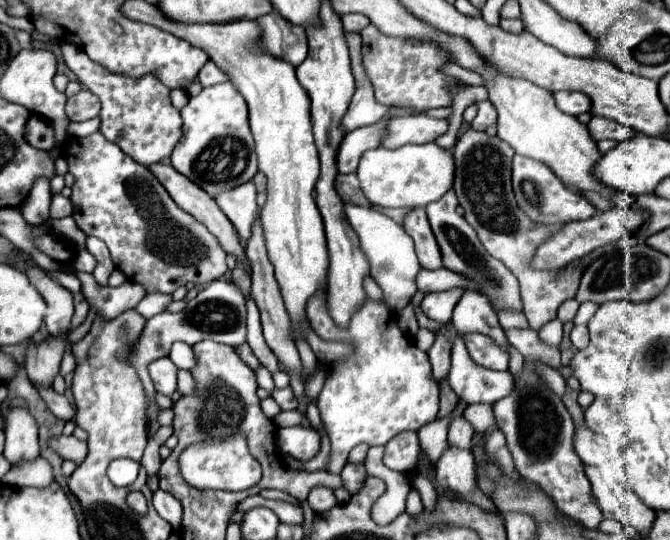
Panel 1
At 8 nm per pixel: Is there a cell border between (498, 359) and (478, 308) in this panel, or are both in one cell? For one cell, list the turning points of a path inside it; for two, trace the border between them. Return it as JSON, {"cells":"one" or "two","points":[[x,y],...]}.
{"cells":"two","points":[[463,336],[475,332],[487,335],[507,351]]}

